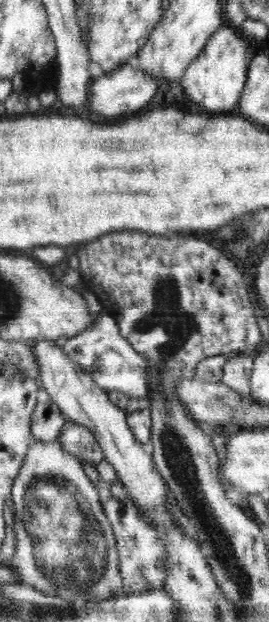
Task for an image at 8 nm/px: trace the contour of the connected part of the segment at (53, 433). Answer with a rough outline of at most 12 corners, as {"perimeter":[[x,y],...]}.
{"perimeter":[[52,401],[37,403],[34,441],[59,439],[67,422]]}

